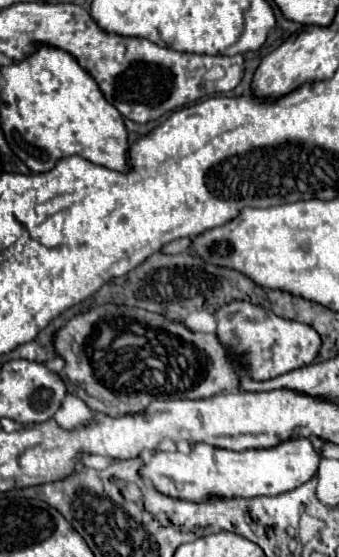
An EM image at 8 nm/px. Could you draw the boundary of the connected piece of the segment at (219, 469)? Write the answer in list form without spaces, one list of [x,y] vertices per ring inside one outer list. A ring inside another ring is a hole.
[[[292,439],[272,449],[250,449],[242,453],[198,443],[190,449],[188,455],[180,451],[156,451],[150,463],[144,465],[140,473],[166,495],[188,501],[206,501],[212,495],[256,497],[292,491],[316,475],[320,459],[322,455],[314,449],[310,439]]]

